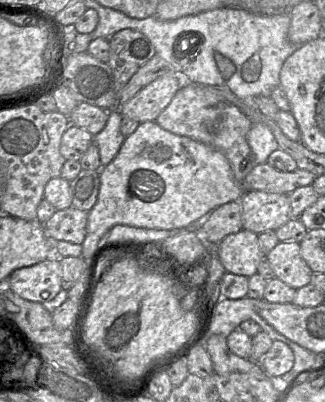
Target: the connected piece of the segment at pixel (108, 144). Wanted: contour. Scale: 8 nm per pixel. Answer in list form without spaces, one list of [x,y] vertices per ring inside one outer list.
[[[109,110],[109,119],[104,129],[94,136],[94,143],[98,146],[102,166],[107,166],[118,154],[125,136],[120,127],[122,114],[120,110]]]

